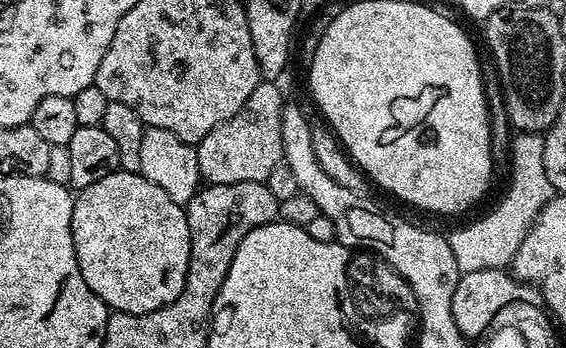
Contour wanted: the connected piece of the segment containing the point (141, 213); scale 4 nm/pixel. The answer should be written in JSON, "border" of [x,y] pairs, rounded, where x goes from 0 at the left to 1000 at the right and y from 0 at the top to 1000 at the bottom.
{"border":[[[207,486],[133,557],[127,583],[127,687],[152,825],[208,899],[263,899],[307,871],[329,813],[336,756],[336,652],[327,592],[307,583],[286,537],[272,537],[247,494]]]}

